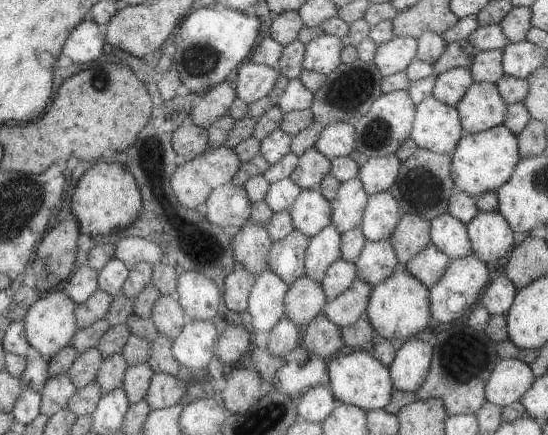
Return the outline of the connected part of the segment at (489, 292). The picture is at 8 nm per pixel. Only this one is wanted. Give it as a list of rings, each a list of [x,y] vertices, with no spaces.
[[[504,275],[485,285],[479,298],[490,316],[505,315],[513,303],[517,289]]]

